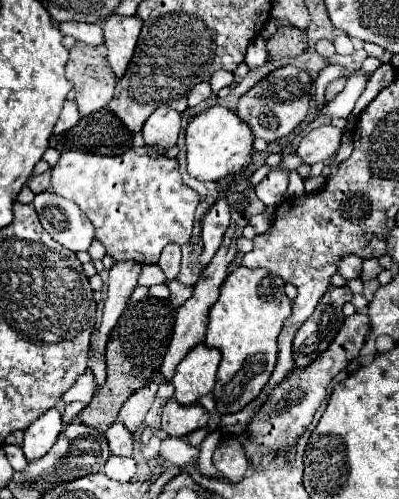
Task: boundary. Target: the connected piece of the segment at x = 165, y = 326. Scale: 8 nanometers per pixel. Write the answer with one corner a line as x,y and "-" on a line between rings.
146,298
126,308
118,324
114,326
114,332
110,332
110,336
114,338
110,338
106,344
106,382
102,384
102,388
98,388
92,402
80,412
82,424
92,426
98,432
106,432
116,420
128,396
132,396
138,388
150,382
162,380
160,366
166,354
166,348
170,344
172,328
174,328
174,316
166,300

